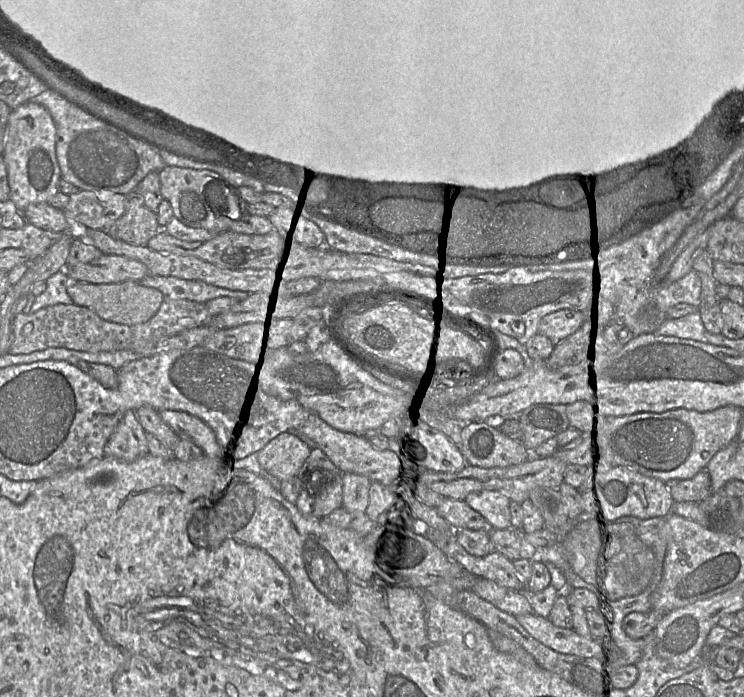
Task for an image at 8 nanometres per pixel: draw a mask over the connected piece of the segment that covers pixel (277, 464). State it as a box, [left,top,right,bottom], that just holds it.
[259,432,312,481]

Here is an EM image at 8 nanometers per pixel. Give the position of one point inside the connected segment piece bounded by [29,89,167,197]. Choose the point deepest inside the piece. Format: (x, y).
(93, 156)

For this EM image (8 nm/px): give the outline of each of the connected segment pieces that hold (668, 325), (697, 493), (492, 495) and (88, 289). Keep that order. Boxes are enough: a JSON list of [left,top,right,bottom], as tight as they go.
[[655,312,727,343],[666,467,714,504],[464,490,511,530],[67,281,163,325]]

